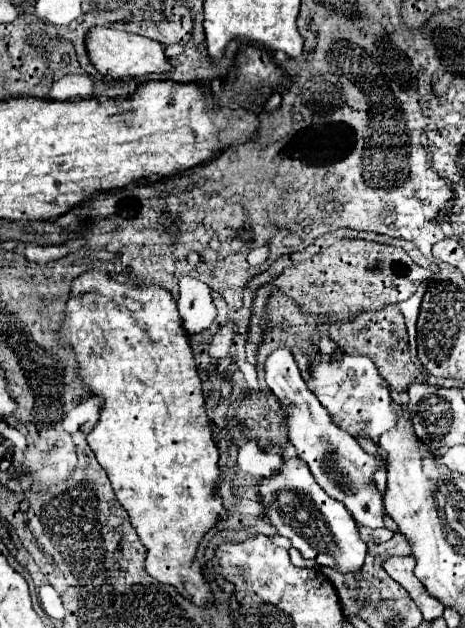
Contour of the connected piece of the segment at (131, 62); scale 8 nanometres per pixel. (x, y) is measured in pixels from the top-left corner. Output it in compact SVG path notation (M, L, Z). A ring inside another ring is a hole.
M95 27L85 37L87 53L91 57L91 63L101 75L109 75L113 79L123 77L141 77L149 73L167 73L171 69L169 57L165 55L165 47L159 41L153 41L149 37L107 29L107 27Z

